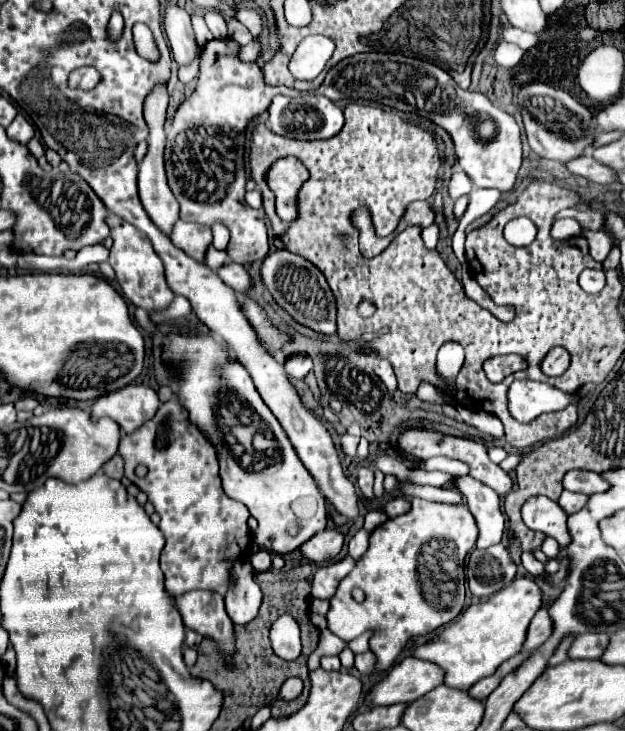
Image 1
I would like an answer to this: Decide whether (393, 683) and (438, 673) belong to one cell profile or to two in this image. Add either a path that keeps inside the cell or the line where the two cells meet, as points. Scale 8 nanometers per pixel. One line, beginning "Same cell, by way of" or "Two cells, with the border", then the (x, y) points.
Same cell, by way of (419, 671)

